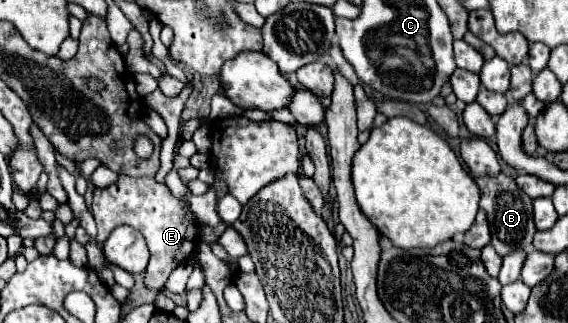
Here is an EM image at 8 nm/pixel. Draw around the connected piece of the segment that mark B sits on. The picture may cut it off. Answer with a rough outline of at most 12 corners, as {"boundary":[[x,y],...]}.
{"boundary":[[512,176],[476,178],[500,256],[528,250],[532,200]]}

